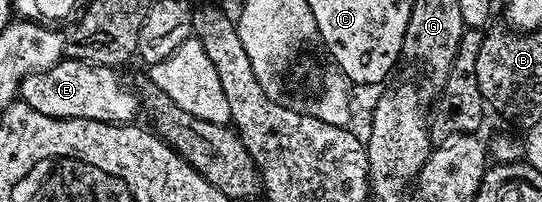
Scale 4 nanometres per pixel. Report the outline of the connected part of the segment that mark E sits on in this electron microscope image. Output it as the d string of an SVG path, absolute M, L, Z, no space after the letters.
M62 58L57 64L40 72L32 72L21 80L19 96L31 110L39 110L39 114L47 114L51 118L70 120L98 120L108 124L128 124L136 121L139 100L121 81L116 67L104 67L86 64L83 61Z

